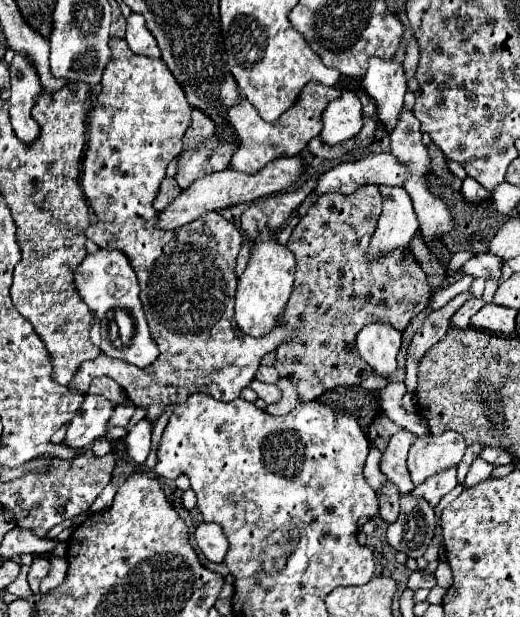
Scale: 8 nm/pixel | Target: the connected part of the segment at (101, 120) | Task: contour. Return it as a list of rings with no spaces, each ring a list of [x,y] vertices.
[[[110,37],[110,49],[112,49],[112,57],[104,69],[104,75],[102,75],[102,91],[98,95],[98,105],[92,109],[92,113],[88,115],[88,147],[86,147],[86,155],[84,155],[84,167],[82,167],[82,191],[88,199],[88,203],[92,205],[94,213],[98,215],[98,223],[96,225],[90,225],[86,229],[86,237],[92,239],[100,249],[118,249],[118,251],[124,251],[132,263],[132,269],[136,271],[136,277],[138,277],[138,283],[140,283],[140,301],[144,305],[144,313],[146,313],[146,319],[148,319],[148,325],[150,325],[150,333],[154,337],[154,341],[158,343],[160,347],[160,357],[144,369],[144,373],[134,373],[134,367],[126,361],[120,361],[120,359],[112,359],[112,357],[106,357],[106,355],[100,355],[96,357],[94,361],[84,361],[78,369],[78,373],[74,375],[72,383],[70,383],[70,389],[78,391],[80,395],[86,395],[88,393],[88,387],[92,383],[92,379],[96,377],[110,377],[114,379],[128,395],[128,399],[136,405],[136,407],[146,407],[148,409],[148,419],[154,423],[158,419],[158,415],[170,405],[170,403],[184,403],[188,395],[192,393],[206,393],[214,399],[220,399],[220,401],[232,401],[236,397],[240,397],[240,391],[244,387],[248,387],[248,383],[254,379],[256,375],[256,369],[260,365],[260,359],[262,355],[274,351],[280,343],[286,343],[290,339],[294,339],[294,335],[298,335],[298,327],[274,327],[272,331],[268,331],[266,335],[262,337],[252,337],[252,335],[244,335],[242,331],[238,331],[238,325],[234,323],[234,293],[236,293],[236,257],[238,257],[238,251],[240,251],[240,245],[242,245],[242,233],[238,231],[238,227],[232,223],[232,221],[226,221],[220,213],[206,213],[206,215],[200,215],[198,219],[194,219],[192,223],[188,225],[182,225],[178,229],[172,229],[172,231],[164,231],[164,229],[158,229],[156,223],[158,223],[158,211],[152,207],[156,195],[158,195],[158,187],[162,183],[162,179],[166,177],[166,165],[176,159],[180,153],[182,153],[182,137],[184,133],[188,131],[190,127],[190,113],[192,113],[192,105],[186,101],[184,97],[184,89],[182,85],[174,79],[172,71],[166,67],[166,63],[162,59],[150,59],[146,55],[136,55],[130,51],[126,39],[116,39],[116,37]]]

